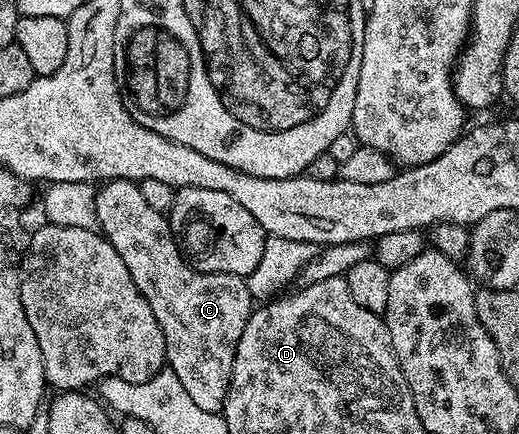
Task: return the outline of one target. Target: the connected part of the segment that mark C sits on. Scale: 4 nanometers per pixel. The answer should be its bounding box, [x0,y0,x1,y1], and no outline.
[96,178,254,413]

